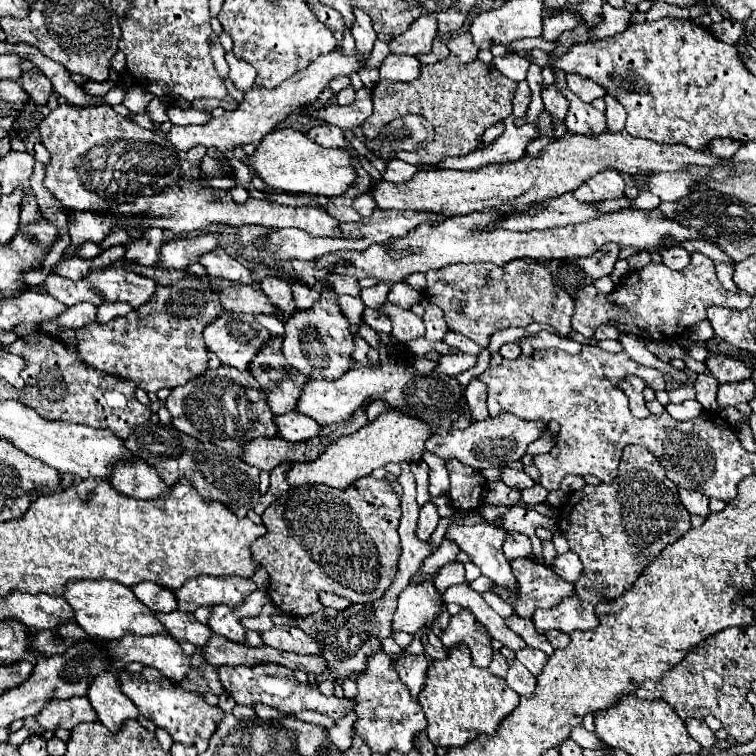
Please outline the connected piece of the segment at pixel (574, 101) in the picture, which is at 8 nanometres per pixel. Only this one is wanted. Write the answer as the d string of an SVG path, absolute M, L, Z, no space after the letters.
M556 70L556 76L558 76L558 80L556 80L558 90L564 92L564 96L566 96L568 102L570 102L570 110L568 110L566 120L564 120L568 132L572 132L572 134L582 134L582 136L598 136L598 134L608 132L604 112L598 112L592 104L586 104L586 102L582 102L580 98L576 98L576 96L566 88L566 80L564 80L564 72L562 72L562 70Z

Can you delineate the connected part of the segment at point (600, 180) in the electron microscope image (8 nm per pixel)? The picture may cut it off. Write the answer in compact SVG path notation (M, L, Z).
M604 170L590 180L584 182L584 186L574 190L574 196L582 202L600 202L600 200L612 200L624 196L624 180L614 170Z

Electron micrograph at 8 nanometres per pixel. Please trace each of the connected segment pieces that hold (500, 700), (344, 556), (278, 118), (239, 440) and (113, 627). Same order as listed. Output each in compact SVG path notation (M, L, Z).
M460 644L456 648L450 648L446 650L448 652L448 658L444 660L432 660L430 666L428 666L428 676L426 676L426 684L424 688L420 690L418 694L418 702L422 704L424 708L424 714L426 714L426 720L428 720L428 728L426 728L426 734L430 738L430 742L434 746L464 746L466 742L470 742L474 736L486 732L486 734L494 734L498 724L518 706L518 700L520 696L508 688L506 680L504 678L498 678L494 676L488 668L476 668L472 664L472 656L470 656L470 650L466 644Z
M366 476L344 490L334 490L324 484L306 484L282 492L262 514L268 534L256 538L252 544L254 558L270 574L268 594L272 602L288 616L308 616L322 610L318 600L320 592L344 596L354 604L370 604L380 598L384 590L390 588L396 574L396 562L400 556L400 538L396 532L398 520L400 500L386 478L376 480L374 476Z
M338 46L336 52L318 56L308 68L296 72L296 76L284 80L278 88L268 90L268 88L260 88L258 84L254 84L246 92L238 110L224 112L220 118L210 118L208 124L202 124L202 126L172 126L172 130L166 136L172 144L176 144L178 150L190 150L196 144L204 144L206 148L214 146L222 152L228 152L228 150L234 150L234 146L242 146L248 142L258 144L266 134L274 132L278 124L284 122L296 108L316 104L324 88L330 84L330 80L338 76L350 76L352 72L358 72L360 66L364 64L366 64L366 56L358 48L352 56L344 56L342 46Z
M232 366L206 370L202 376L174 388L166 400L166 408L172 414L172 424L180 432L202 442L212 442L236 456L240 454L244 442L258 436L276 436L276 424L272 420L274 414L270 412L266 394L248 370L240 372Z
M70 580L64 586L64 598L74 610L74 620L80 628L84 628L90 636L102 640L120 640L126 634L158 634L164 632L164 626L154 618L152 610L148 610L128 586L112 580Z

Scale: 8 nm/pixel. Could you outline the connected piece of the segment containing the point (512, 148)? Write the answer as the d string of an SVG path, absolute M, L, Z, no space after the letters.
M540 112L536 118L536 124L522 124L516 126L512 122L512 116L504 120L504 134L494 140L490 148L480 148L468 156L462 158L444 158L436 164L436 168L442 170L476 170L484 164L500 164L500 162L514 162L520 160L526 154L526 146L536 140L538 136L552 138L554 120L550 112Z

